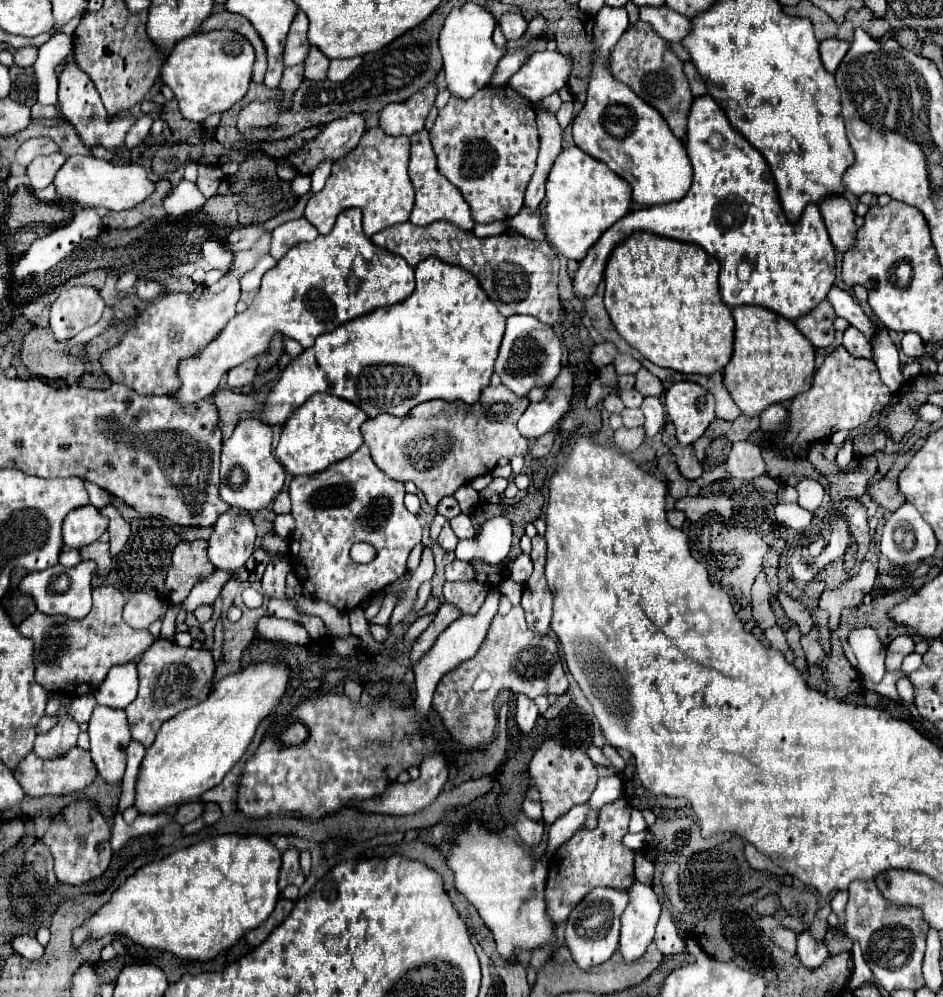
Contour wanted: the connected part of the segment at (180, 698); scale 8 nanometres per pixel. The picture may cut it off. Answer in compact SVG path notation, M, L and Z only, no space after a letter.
M157 639L139 659L139 695L125 707L131 735L143 747L151 747L159 727L173 715L201 703L211 687L215 677L215 659L207 649L179 647L175 641Z

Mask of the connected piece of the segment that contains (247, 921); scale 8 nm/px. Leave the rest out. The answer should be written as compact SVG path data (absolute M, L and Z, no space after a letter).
M219 835L203 839L191 847L179 849L177 853L147 863L137 869L85 925L75 929L73 945L79 947L89 937L103 937L107 933L127 935L133 943L143 947L155 947L169 951L181 959L189 961L209 961L223 949L233 947L247 931L259 927L275 909L279 899L279 869L281 851L273 847L269 839L249 835Z

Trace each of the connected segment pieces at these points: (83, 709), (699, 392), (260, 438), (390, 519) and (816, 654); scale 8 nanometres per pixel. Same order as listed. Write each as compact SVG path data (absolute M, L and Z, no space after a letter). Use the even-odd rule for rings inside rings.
M81 695L73 699L69 713L75 717L77 723L87 723L91 719L95 705L97 705L97 699L93 695Z
M679 381L667 389L665 407L681 445L697 441L715 419L713 395L701 385L689 381Z
M243 419L233 435L223 443L221 451L221 499L227 505L241 507L247 511L259 511L265 509L281 491L285 481L285 469L283 465L273 457L271 449L273 431L267 423L259 419ZM233 467L241 467L245 471L245 481L241 485L231 485L229 475Z
M361 445L351 457L329 465L321 473L293 477L289 495L295 517L289 555L293 573L303 583L305 593L349 613L361 601L379 593L381 587L405 575L407 557L421 543L421 521L403 505L403 483L389 479L373 463L367 445ZM357 541L375 547L377 555L373 561L355 563L349 557L349 549Z
M813 627L807 635L801 635L801 645L809 665L821 665L825 661L825 651L819 643L819 629Z

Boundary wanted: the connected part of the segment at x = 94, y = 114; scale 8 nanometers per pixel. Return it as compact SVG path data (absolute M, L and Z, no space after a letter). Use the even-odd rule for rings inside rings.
M73 53L67 57L67 67L65 71L59 75L59 111L61 115L73 123L73 127L77 129L77 135L81 137L83 145L91 151L95 145L101 145L105 147L107 151L111 151L113 155L117 151L121 151L123 155L123 161L131 161L131 153L129 153L129 147L125 145L125 135L129 133L129 129L133 127L135 119L133 117L109 117L101 99L99 99L99 93L95 91L95 85L93 81L79 69L79 65L75 63L75 57Z

